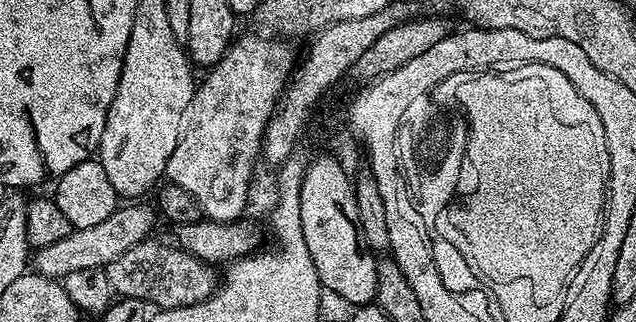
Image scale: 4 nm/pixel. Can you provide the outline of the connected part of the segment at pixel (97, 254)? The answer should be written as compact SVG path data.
M142 203L123 204L115 213L108 215L108 219L96 223L96 227L71 228L70 234L60 239L60 243L37 250L32 257L33 272L61 279L72 275L72 271L101 269L112 263L112 259L120 259L128 247L136 247L153 234L150 232L154 229L155 210L151 206L150 210L148 206L138 204Z

